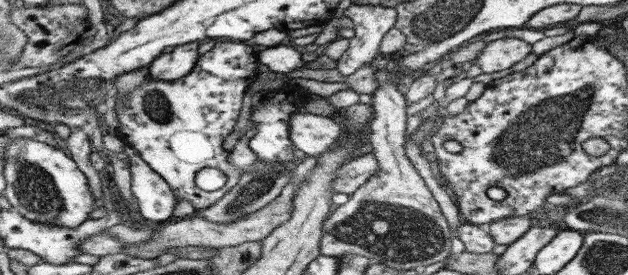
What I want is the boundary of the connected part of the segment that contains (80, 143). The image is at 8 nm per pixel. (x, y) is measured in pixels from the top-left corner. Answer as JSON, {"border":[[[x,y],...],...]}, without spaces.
{"border":[[[71,127],[70,135],[62,144],[62,148],[70,152],[70,159],[74,161],[76,167],[86,176],[88,189],[91,191],[95,201],[94,208],[98,205],[102,205],[100,196],[102,195],[100,188],[100,177],[98,171],[94,169],[94,166],[89,161],[91,153],[90,143],[82,132],[81,127]]]}

